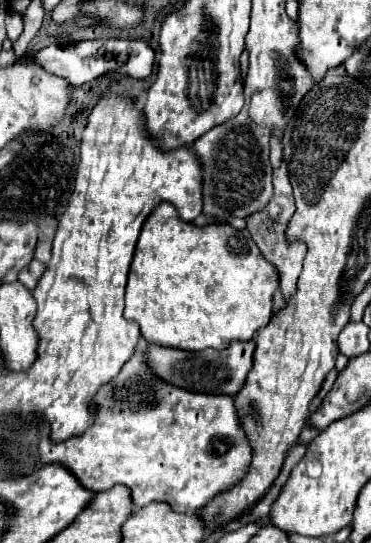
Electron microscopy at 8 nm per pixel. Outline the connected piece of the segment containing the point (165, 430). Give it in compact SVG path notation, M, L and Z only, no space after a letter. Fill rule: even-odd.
M135 353L123 365L121 373L113 381L103 385L95 401L99 401L99 417L95 425L87 429L87 433L71 437L71 441L55 445L47 439L47 425L39 427L41 463L67 465L87 489L105 491L111 489L115 483L123 483L131 489L135 507L145 507L151 501L167 501L179 511L195 513L219 493L233 489L247 475L253 449L243 429L239 409L235 407L235 397L231 395L191 393L175 389L171 385L163 385L163 381L151 377L151 373L143 369L143 357Z

